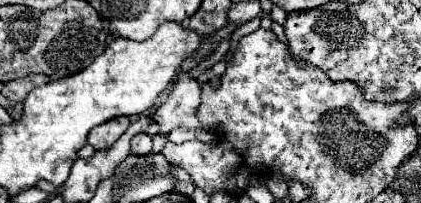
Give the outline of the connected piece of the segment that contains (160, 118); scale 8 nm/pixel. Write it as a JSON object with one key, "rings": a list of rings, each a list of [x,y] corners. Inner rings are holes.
{"rings":[[[179,72],[177,86],[167,94],[163,106],[153,112],[153,122],[159,126],[157,134],[167,136],[175,128],[197,130],[201,122],[197,122],[193,110],[201,104],[201,88],[195,78],[185,72]]]}

